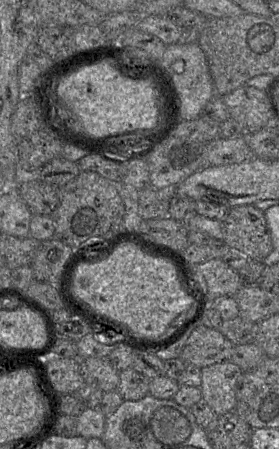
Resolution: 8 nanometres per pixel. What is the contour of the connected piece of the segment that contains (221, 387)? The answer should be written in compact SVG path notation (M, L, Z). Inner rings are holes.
M230 360L201 368L202 400L215 415L235 410L237 382L242 372L242 369Z

